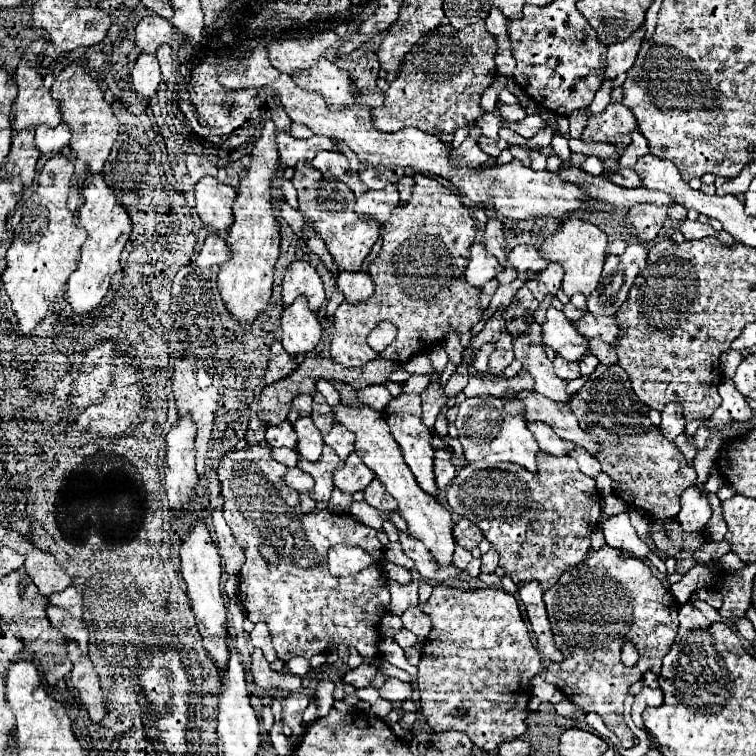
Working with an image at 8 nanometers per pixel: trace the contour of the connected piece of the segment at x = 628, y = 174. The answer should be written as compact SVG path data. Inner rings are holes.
M619 166L619 168L613 170L613 172L609 172L609 174L607 174L607 180L613 182L613 184L617 184L617 186L623 186L623 188L639 188L639 186L641 186L639 176L637 176L633 170L623 168L623 166Z

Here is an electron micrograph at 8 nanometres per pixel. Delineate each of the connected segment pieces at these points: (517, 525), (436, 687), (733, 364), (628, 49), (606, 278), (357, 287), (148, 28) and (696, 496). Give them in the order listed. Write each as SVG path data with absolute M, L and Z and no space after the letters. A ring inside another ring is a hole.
M539 452L537 464L539 468L535 474L511 462L499 462L495 466L487 462L467 464L461 470L457 470L455 480L449 484L447 504L451 512L479 524L483 536L491 542L491 546L499 554L499 566L515 584L537 580L543 586L543 590L547 590L557 584L559 576L567 568L577 566L585 558L591 546L589 536L599 524L601 496L597 492L595 480L581 474L575 460L557 458L557 456Z
M441 584L433 588L433 594L427 602L419 602L419 608L431 618L433 624L423 646L423 658L417 666L417 688L421 692L419 702L433 732L465 732L471 742L483 750L495 750L503 742L519 738L527 730L525 718L529 714L527 704L531 698L529 680L539 672L541 658L531 642L515 596L501 588L477 588L463 592ZM457 710L467 710L467 718L457 718Z
M729 350L727 354L723 354L723 356L721 356L723 374L725 374L727 378L731 378L731 376L735 374L735 368L741 364L741 360L743 360L743 356L741 356L741 352L737 352L737 350Z
M641 26L641 28L635 30L627 40L615 42L615 44L611 44L611 46L607 48L605 80L613 80L613 78L617 78L619 74L627 72L627 70L633 66L643 36L645 36L645 28Z
M641 242L629 244L625 254L621 256L609 256L605 260L597 292L593 292L587 300L589 312L593 312L595 316L613 316L625 302L629 288L645 262L647 248Z
M341 272L337 278L337 286L343 292L345 302L349 304L359 304L373 292L373 282L367 272Z
M147 16L139 22L135 30L135 44L145 54L155 54L163 44L171 44L175 38L175 28L167 18Z
M691 486L681 496L681 512L677 514L677 520L683 530L687 532L699 532L711 518L711 506L707 504L707 498L699 492L697 486Z

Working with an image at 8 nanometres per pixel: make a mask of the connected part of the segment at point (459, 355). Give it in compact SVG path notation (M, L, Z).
M455 332L449 334L449 338L445 340L445 346L443 346L443 348L445 348L449 360L451 360L455 366L459 366L461 360L463 360L463 346L459 344L459 336L457 336Z

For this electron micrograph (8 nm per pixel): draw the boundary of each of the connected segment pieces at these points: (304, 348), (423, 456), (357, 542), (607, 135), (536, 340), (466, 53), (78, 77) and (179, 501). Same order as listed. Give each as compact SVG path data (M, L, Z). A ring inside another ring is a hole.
M299 296L295 304L283 308L281 330L281 344L293 356L309 352L317 346L317 342L321 340L321 326L317 314L309 310L305 296Z
M401 394L397 398L391 398L389 404L385 406L383 410L383 416L391 428L391 434L393 438L397 440L397 444L401 446L401 452L403 452L403 458L407 462L407 466L411 468L413 476L417 478L419 486L429 492L431 496L437 496L439 490L435 486L435 478L433 478L433 448L429 444L431 440L431 430L427 430L423 424L421 424L421 398L419 394Z
M283 476L279 478L279 490L269 490L269 488L265 488L265 486L273 486L273 484L269 484L269 480L261 480L259 484L263 484L263 490L259 488L259 492L255 492L255 486L251 486L251 480L219 478L219 482L221 482L221 496L223 496L223 502L225 502L225 506L223 506L223 516L231 516L231 524L235 524L235 532L239 532L239 546L241 546L243 552L245 552L243 572L239 572L239 582L241 582L241 586L239 586L239 600L241 600L241 604L243 604L243 608L245 608L245 612L247 612L247 618L249 618L251 622L265 622L265 624L269 626L269 630L271 630L271 638L273 638L273 646L275 646L275 650L277 650L279 660L287 662L287 660L293 658L293 656L311 658L313 654L321 654L321 652L325 652L325 650L328 652L329 648L331 648L331 644L335 644L335 646L337 646L337 652L339 652L341 658L347 658L347 648L353 646L353 648L357 648L357 652L359 652L365 660L373 662L373 660L377 658L377 654L379 654L379 642L381 642L381 638L379 638L379 626L377 626L377 624L379 624L379 618L383 618L383 616L389 612L389 602L391 602L391 594L389 594L389 586L387 586L387 578L385 578L383 572L379 570L379 564L371 564L371 568L365 568L363 572L359 572L359 574L355 574L355 576L335 578L335 576L331 576L329 570L327 570L327 552L329 552L329 548L335 546L335 544L351 544L351 546L365 548L367 554L373 554L377 560L381 560L383 552L381 552L381 548L375 544L378 540L376 530L363 526L361 522L357 522L357 520L355 520L353 516L349 516L349 514L333 514L333 512L329 512L327 508L325 508L325 512L315 509L313 512L310 512L311 514L303 514L303 512L301 512L301 504L291 504L291 508L287 508L287 500L295 500L295 496L297 496L299 492L291 490L291 488L283 482ZM251 512L291 512L291 524L287 524L287 528L283 528L283 536L279 536L279 538L285 542L285 546L283 546L281 556L279 556L277 562L267 562L263 556L259 556L259 520L255 520L255 516L251 516Z
M609 104L605 112L589 116L587 126L581 134L585 142L611 142L611 144L629 144L633 130L637 130L635 116L623 104Z
M531 320L531 328L527 328L527 336L513 338L513 352L515 352L515 360L519 360L523 364L523 368L527 368L531 378L535 380L535 392L539 392L555 402L571 400L571 396L567 396L567 392L565 392L565 380L555 376L551 360L547 358L543 346L541 346L539 322Z
M479 20L459 32L451 24L441 24L435 32L421 36L405 56L403 68L385 92L385 104L373 108L373 124L381 132L397 132L403 128L419 128L433 136L453 134L461 126L475 124L485 114L481 108L483 92L497 78L495 66L497 40Z
M71 62L59 72L59 80L55 80L55 86L51 88L51 96L59 100L61 122L71 128L69 148L75 154L77 162L81 162L83 168L89 168L89 174L101 174L111 146L117 140L119 122L115 122L111 106L105 102L99 84L91 76L87 76L87 72L79 68L79 64Z
M189 414L181 416L167 432L165 452L165 492L173 510L181 512L187 508L187 498L195 494L197 472L193 452L193 420Z

